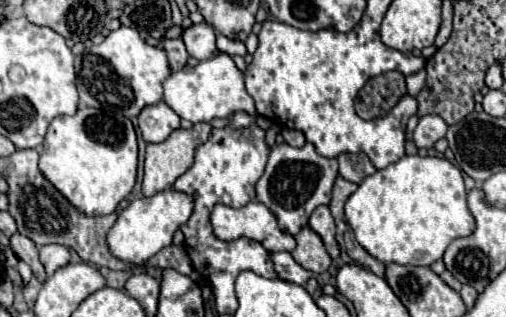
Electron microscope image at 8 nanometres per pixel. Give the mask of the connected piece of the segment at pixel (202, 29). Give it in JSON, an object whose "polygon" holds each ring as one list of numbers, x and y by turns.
{"polygon":[[205,23,193,25,187,31,183,31,183,43,185,43,189,55,195,57,197,61,209,59,217,51,217,47,215,47,215,33]]}

